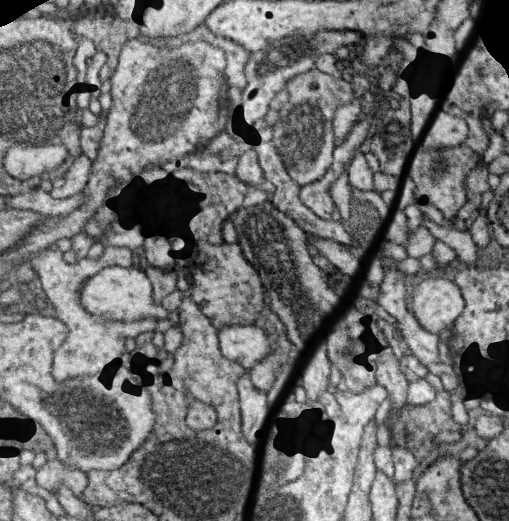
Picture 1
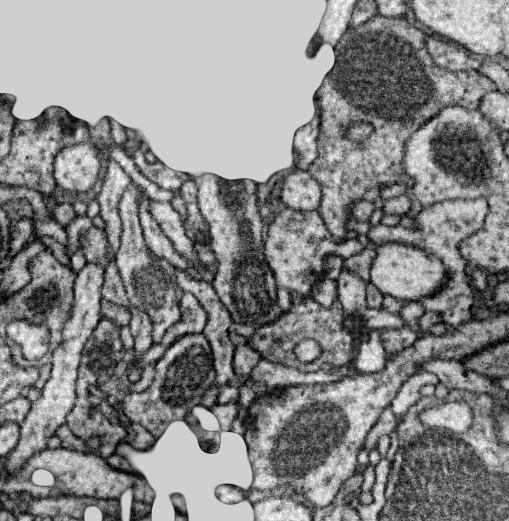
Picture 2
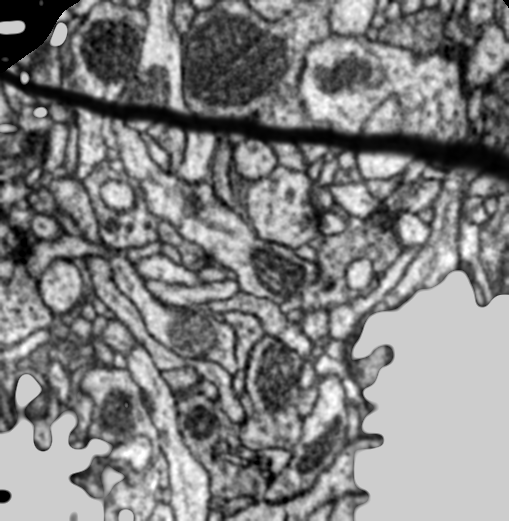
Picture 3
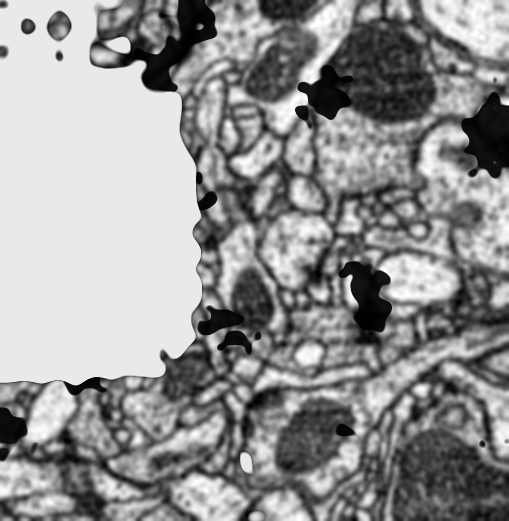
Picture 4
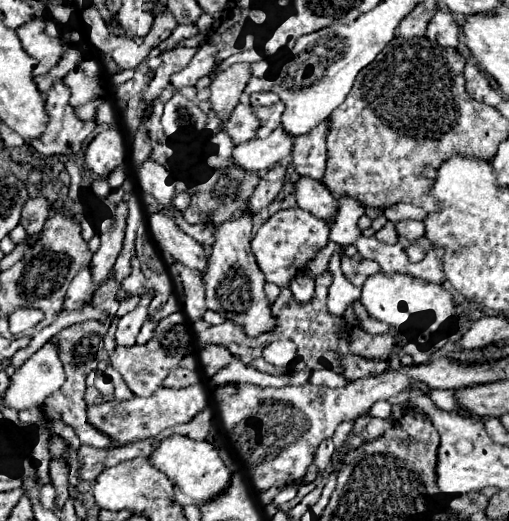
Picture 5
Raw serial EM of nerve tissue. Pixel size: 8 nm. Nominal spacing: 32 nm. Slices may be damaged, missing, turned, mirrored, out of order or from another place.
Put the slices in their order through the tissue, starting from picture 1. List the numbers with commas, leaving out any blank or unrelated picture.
1, 2, 3, 4, 5

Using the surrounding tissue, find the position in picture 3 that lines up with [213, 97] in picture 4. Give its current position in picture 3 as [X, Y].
[126, 136]

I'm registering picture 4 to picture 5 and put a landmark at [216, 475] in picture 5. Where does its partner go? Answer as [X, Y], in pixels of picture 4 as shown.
[241, 506]

